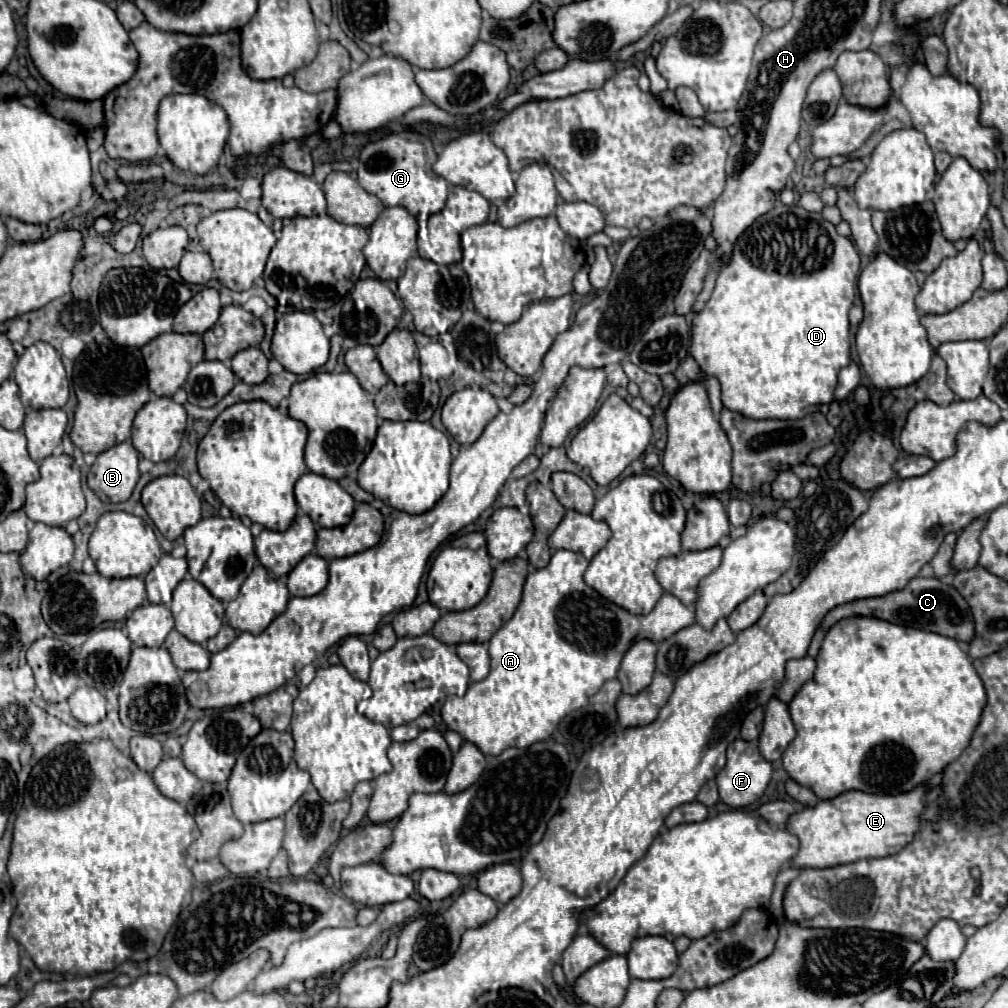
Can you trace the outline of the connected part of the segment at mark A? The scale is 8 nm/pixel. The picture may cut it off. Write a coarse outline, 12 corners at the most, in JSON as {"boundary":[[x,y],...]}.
{"boundary":[[558,549],[490,639],[490,673],[448,697],[448,729],[486,755],[550,739],[640,639],[648,615],[582,579]]}

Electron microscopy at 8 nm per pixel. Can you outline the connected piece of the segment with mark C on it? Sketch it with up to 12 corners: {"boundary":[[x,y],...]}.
{"boundary":[[914,577],[880,599],[832,609],[844,617],[876,617],[970,641],[964,597],[940,579]]}

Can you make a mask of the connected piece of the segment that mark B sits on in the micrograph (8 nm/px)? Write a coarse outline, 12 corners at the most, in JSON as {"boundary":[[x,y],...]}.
{"boundary":[[130,441],[102,451],[88,487],[110,503],[126,501],[138,479]]}

